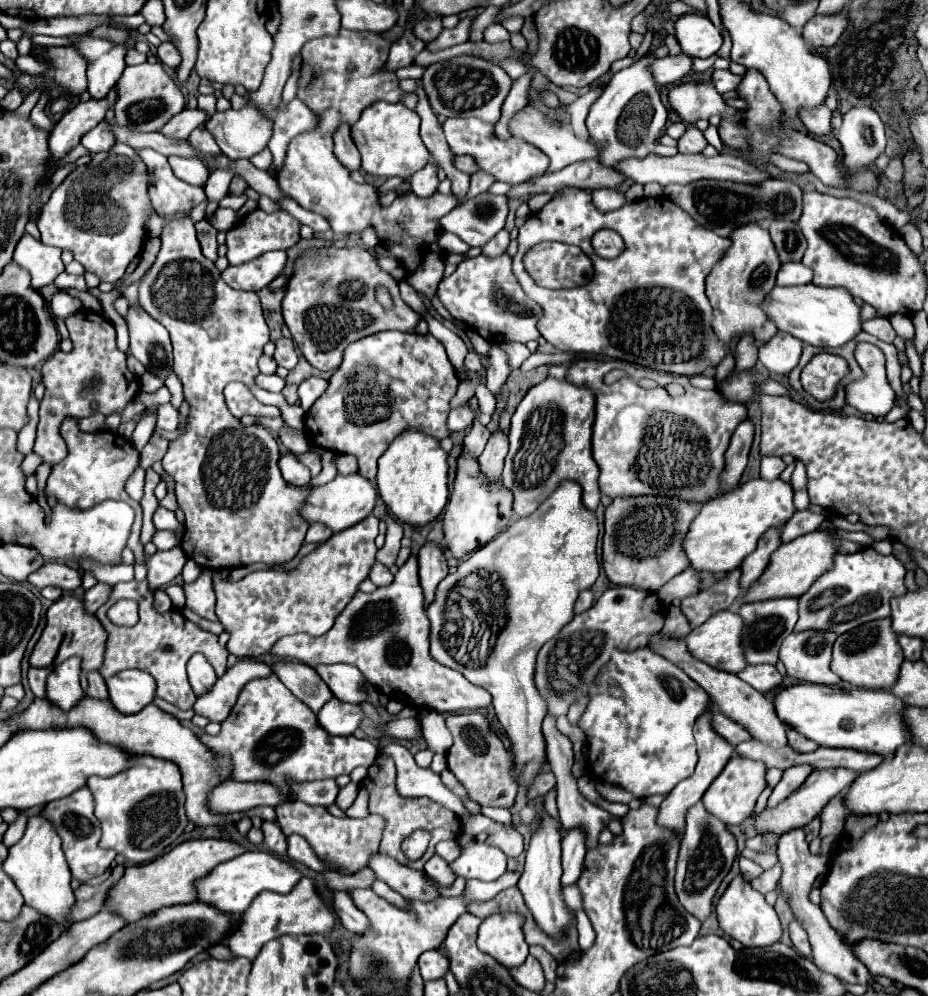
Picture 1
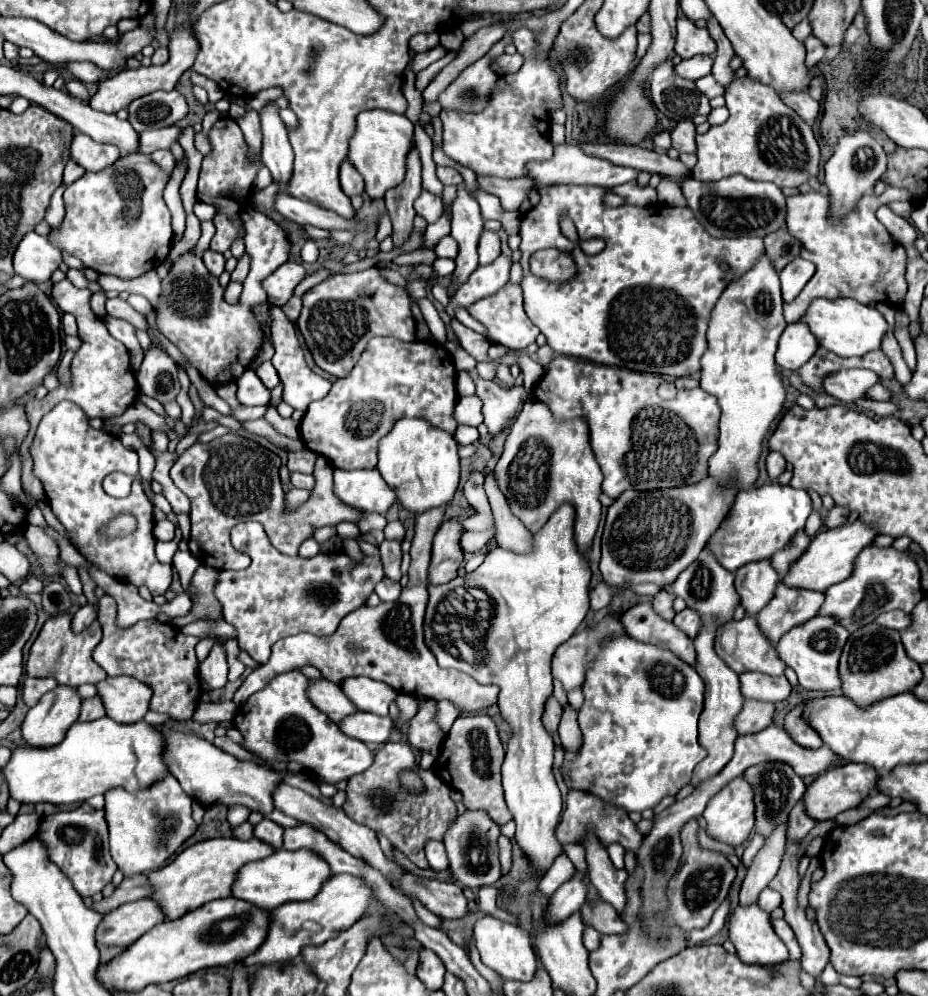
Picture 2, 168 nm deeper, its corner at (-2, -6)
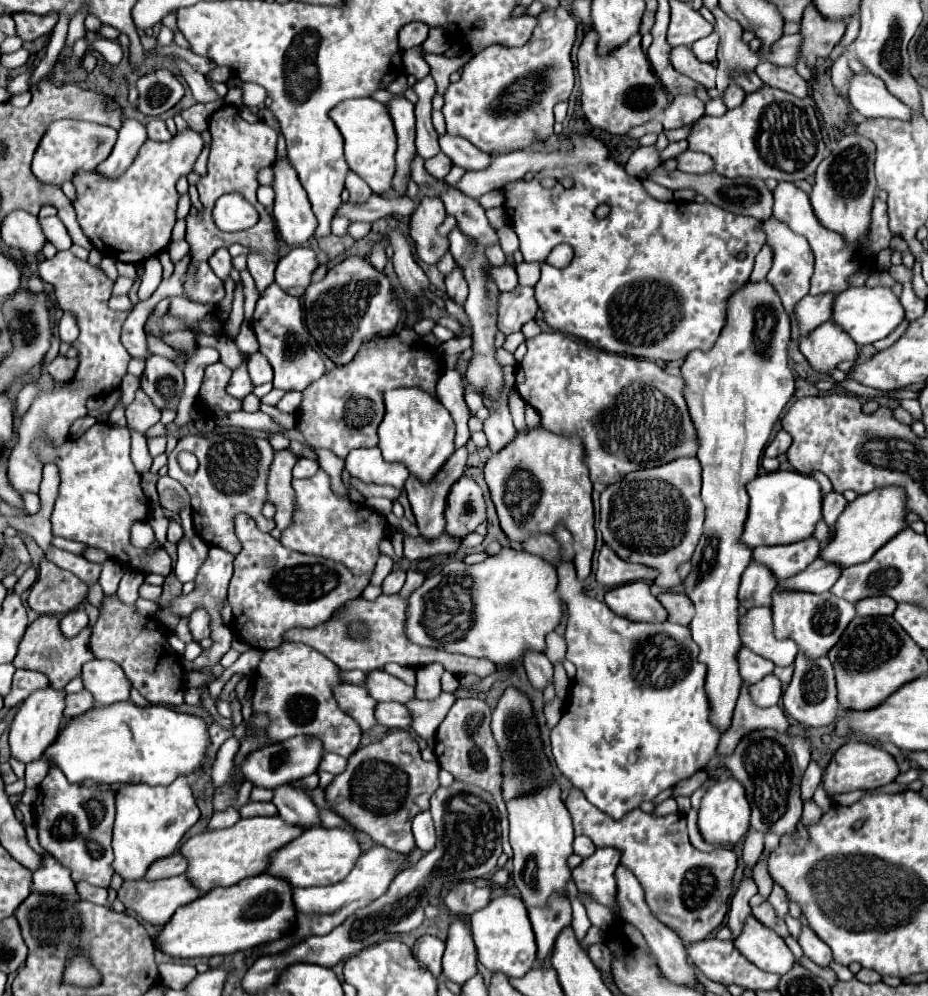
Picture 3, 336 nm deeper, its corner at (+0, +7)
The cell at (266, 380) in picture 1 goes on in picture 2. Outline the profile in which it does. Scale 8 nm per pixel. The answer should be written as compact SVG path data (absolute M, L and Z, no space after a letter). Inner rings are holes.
M246 370L238 380L238 400L244 406L258 406L258 404L268 404L270 402L270 390L256 378L254 370Z

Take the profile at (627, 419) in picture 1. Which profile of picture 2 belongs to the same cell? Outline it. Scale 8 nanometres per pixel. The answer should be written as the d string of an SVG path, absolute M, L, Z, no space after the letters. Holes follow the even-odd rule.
M558 356L554 358L548 368L546 368L546 374L544 378L536 384L534 388L534 398L536 400L542 400L550 406L552 414L558 418L558 420L568 420L568 418L578 418L578 416L584 416L588 420L588 426L590 426L590 444L592 444L592 450L596 454L596 460L600 464L600 468L604 470L604 484L602 484L602 492L608 494L610 498L618 498L622 492L626 490L666 490L666 488L676 488L676 486L684 486L684 484L696 484L704 478L708 478L708 458L716 452L716 426L720 422L720 406L716 402L716 398L700 388L694 388L694 390L678 390L676 398L672 400L662 400L658 396L658 386L664 382L662 376L658 374L640 374L640 372L634 372L634 370L628 370L628 368L618 368L618 366L604 366L604 364L594 364L594 362L580 362L576 358L566 358L566 356Z

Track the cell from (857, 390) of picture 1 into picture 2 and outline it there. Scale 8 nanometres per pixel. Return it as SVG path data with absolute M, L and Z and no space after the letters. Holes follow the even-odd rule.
M866 368L842 370L824 380L824 388L830 396L838 398L848 406L856 406L858 400L868 398L868 390L880 382L880 376Z

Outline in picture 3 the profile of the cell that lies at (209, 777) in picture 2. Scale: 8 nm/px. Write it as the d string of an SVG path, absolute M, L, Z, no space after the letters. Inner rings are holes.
M298 735L298 737L286 739L282 743L272 743L268 747L262 747L262 749L250 753L250 757L246 757L246 761L242 763L242 773L256 787L274 789L278 785L292 783L306 775L316 773L320 761L322 761L322 755L324 755L324 749L322 749L322 741L318 741L318 737Z

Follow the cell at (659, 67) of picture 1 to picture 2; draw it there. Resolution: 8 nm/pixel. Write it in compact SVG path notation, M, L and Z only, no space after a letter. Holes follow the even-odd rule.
M694 56L690 60L682 60L678 66L674 66L674 72L686 80L698 80L698 78L710 74L710 70L712 70L710 56Z

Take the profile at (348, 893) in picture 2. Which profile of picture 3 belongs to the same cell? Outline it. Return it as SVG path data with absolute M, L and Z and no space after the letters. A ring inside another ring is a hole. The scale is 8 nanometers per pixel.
M376 845L358 859L356 867L350 871L350 875L344 881L326 885L326 887L294 889L294 905L298 909L298 927L296 927L294 935L306 937L306 935L330 933L336 925L346 921L346 917L354 915L358 911L358 907L362 909L362 907L370 905L370 901L382 897L382 893L386 893L386 889L390 887L390 881L400 873L402 865L408 863L408 857L410 855L402 855L402 853L396 853L382 845Z

